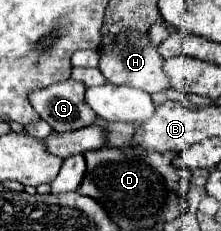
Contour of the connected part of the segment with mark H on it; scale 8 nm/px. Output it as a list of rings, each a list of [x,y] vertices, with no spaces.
[[[134,31],[118,35],[110,53],[104,53],[104,55],[100,53],[100,71],[110,83],[138,87],[146,93],[158,93],[168,89],[168,77],[162,71],[162,63],[164,63],[164,57],[154,47],[150,47],[148,35],[140,35]]]

